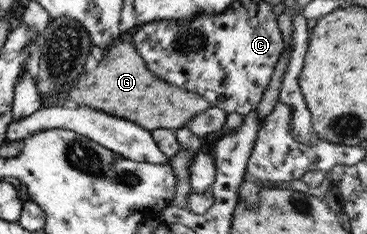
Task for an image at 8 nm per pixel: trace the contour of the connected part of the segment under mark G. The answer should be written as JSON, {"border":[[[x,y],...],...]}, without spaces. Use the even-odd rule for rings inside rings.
{"border":[[[120,42],[116,47],[106,50],[105,57],[97,67],[87,73],[79,75],[75,83],[67,89],[65,96],[58,104],[71,103],[74,105],[87,105],[97,110],[125,118],[149,131],[154,129],[178,129],[185,125],[211,105],[199,94],[175,86],[159,78],[155,72],[147,68],[143,55],[139,54],[130,42]]]}

